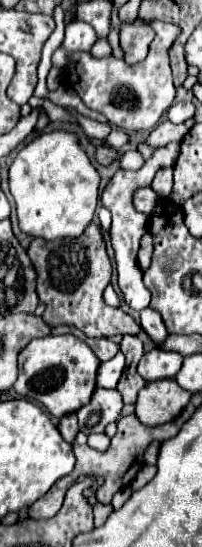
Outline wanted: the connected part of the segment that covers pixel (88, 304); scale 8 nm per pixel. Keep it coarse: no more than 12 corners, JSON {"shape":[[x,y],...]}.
{"shape":[[98,224],[34,238],[28,256],[50,326],[90,338],[142,326],[102,298],[112,266]]}

